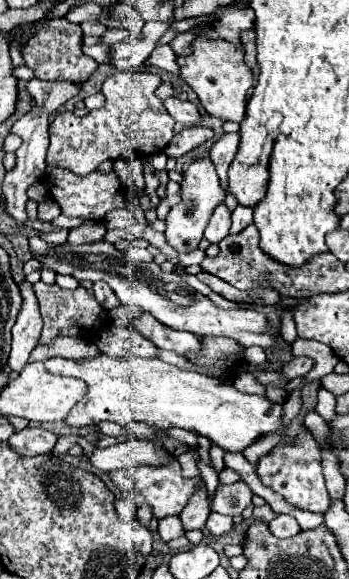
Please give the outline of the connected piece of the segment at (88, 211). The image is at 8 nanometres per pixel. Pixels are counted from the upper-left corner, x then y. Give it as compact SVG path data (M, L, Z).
M47 167L47 179L43 179L43 183L51 191L51 197L59 203L61 213L67 217L85 217L91 221L101 221L107 211L123 207L123 201L125 201L123 185L119 183L119 177L115 173L101 175L99 171L95 171L87 177L79 177L79 175L73 175L71 171Z

